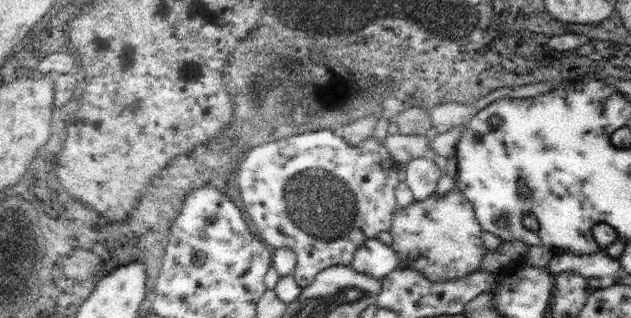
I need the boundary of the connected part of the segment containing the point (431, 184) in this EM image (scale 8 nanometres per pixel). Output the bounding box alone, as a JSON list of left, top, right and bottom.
[405,156,442,201]

